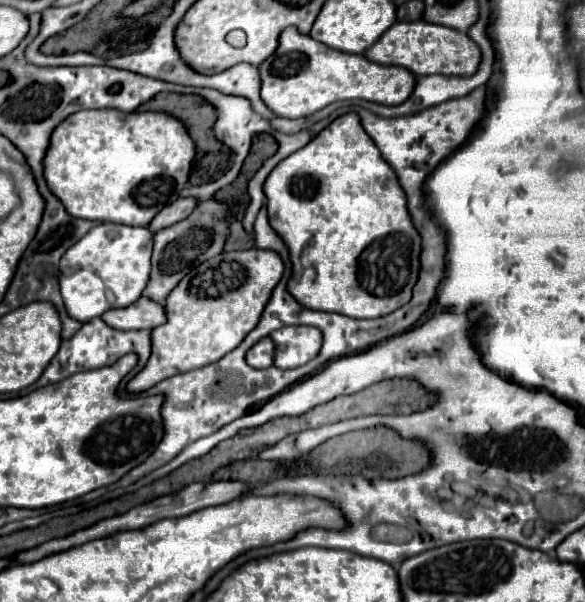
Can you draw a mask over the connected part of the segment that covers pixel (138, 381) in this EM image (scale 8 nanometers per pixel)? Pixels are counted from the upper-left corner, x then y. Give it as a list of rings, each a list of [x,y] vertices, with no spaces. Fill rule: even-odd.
[[[257,248],[223,252],[193,268],[167,296],[163,304],[167,322],[151,330],[151,358],[145,368],[127,382],[127,392],[145,392],[165,378],[213,364],[237,348],[257,326],[281,276],[281,258],[277,258],[275,252]]]

